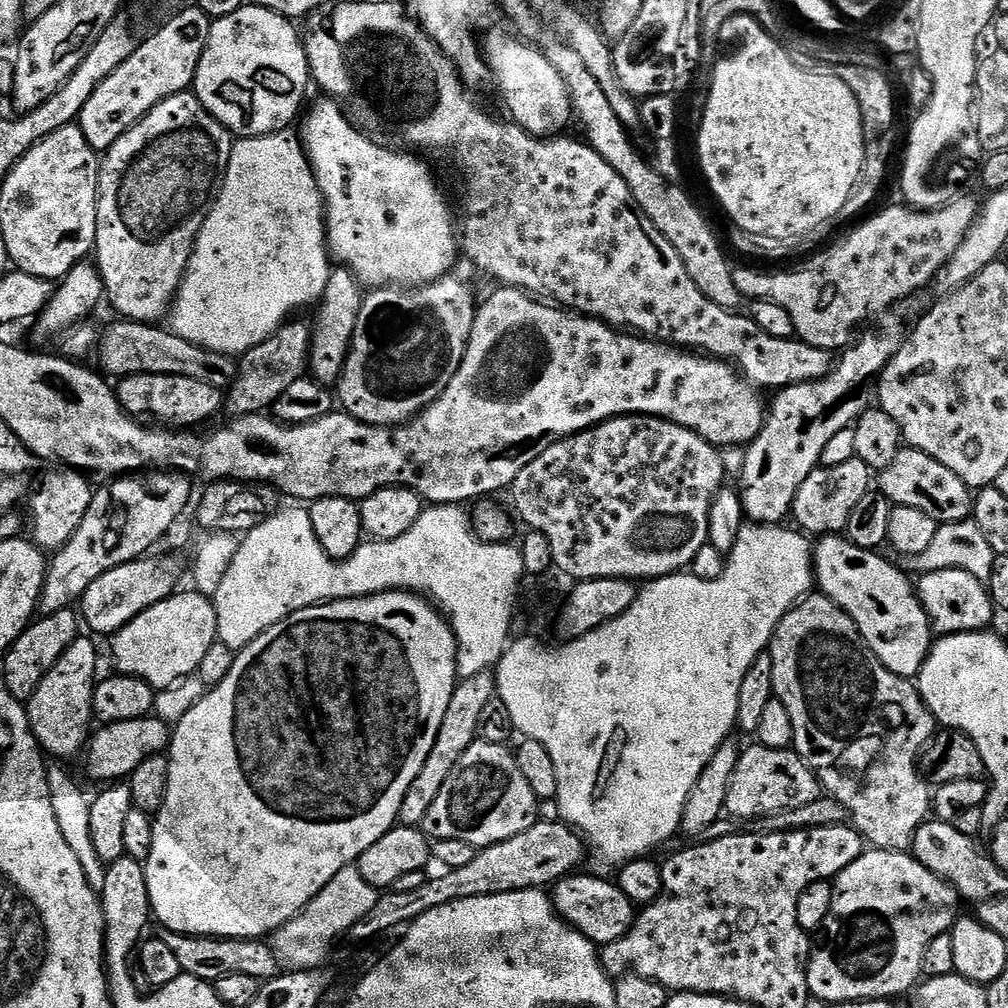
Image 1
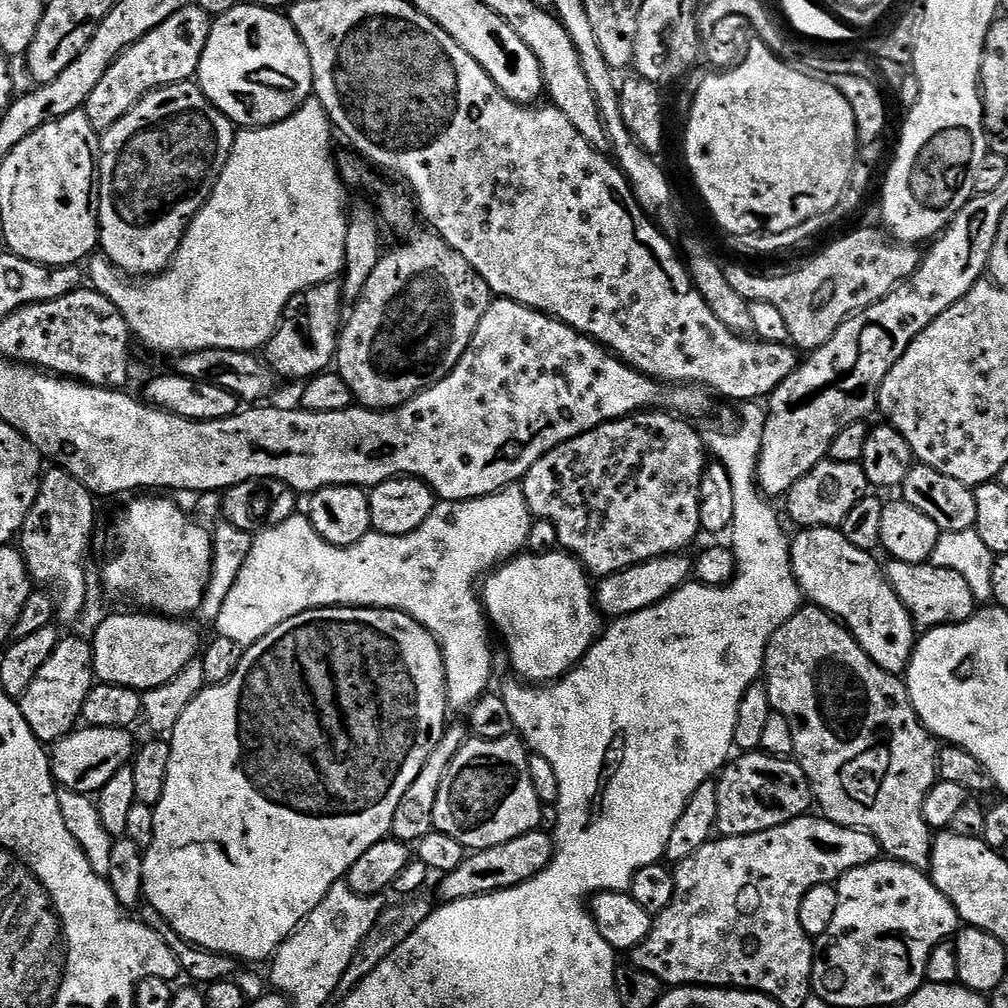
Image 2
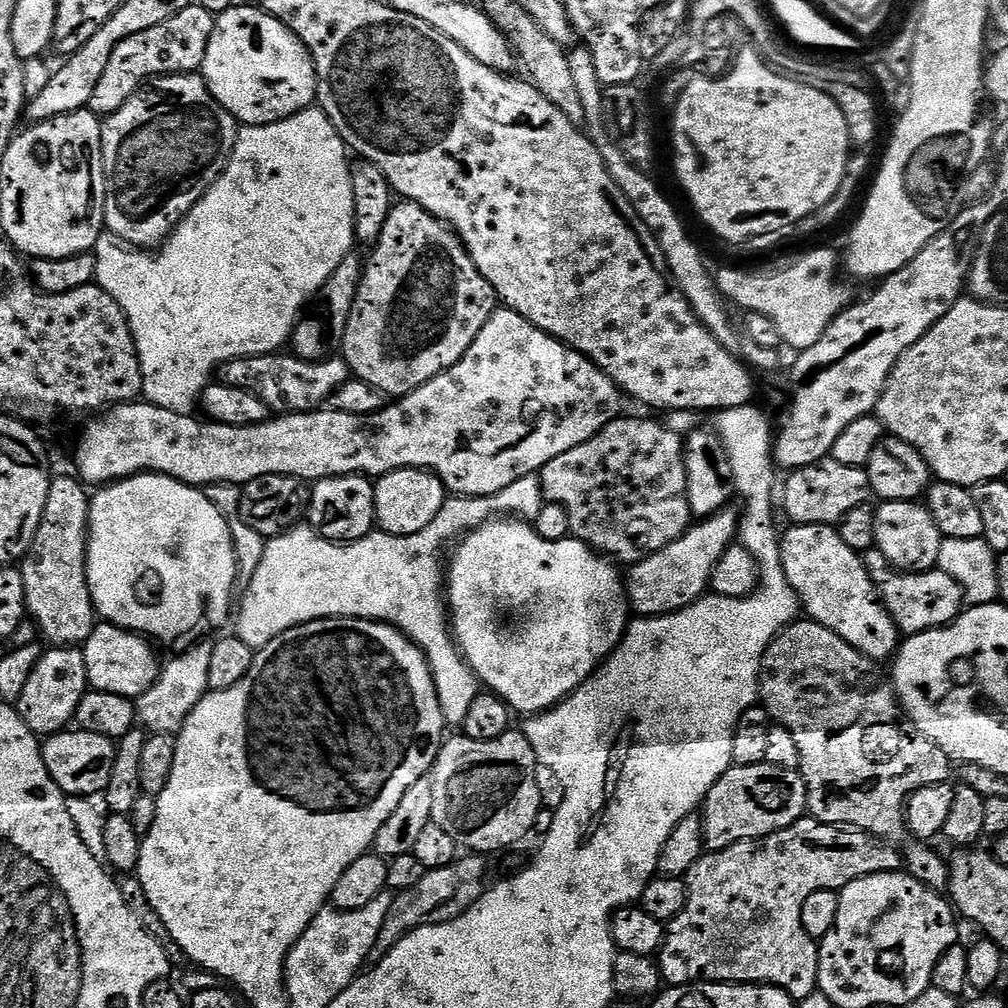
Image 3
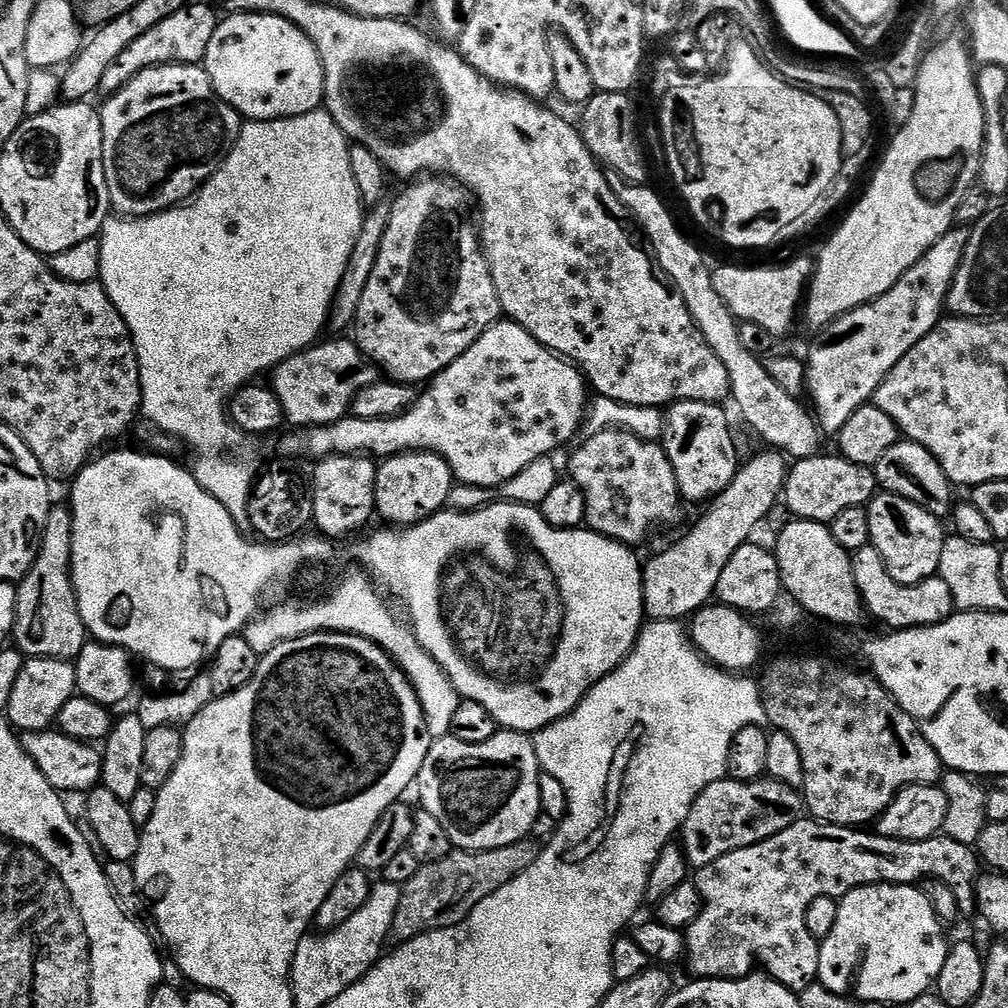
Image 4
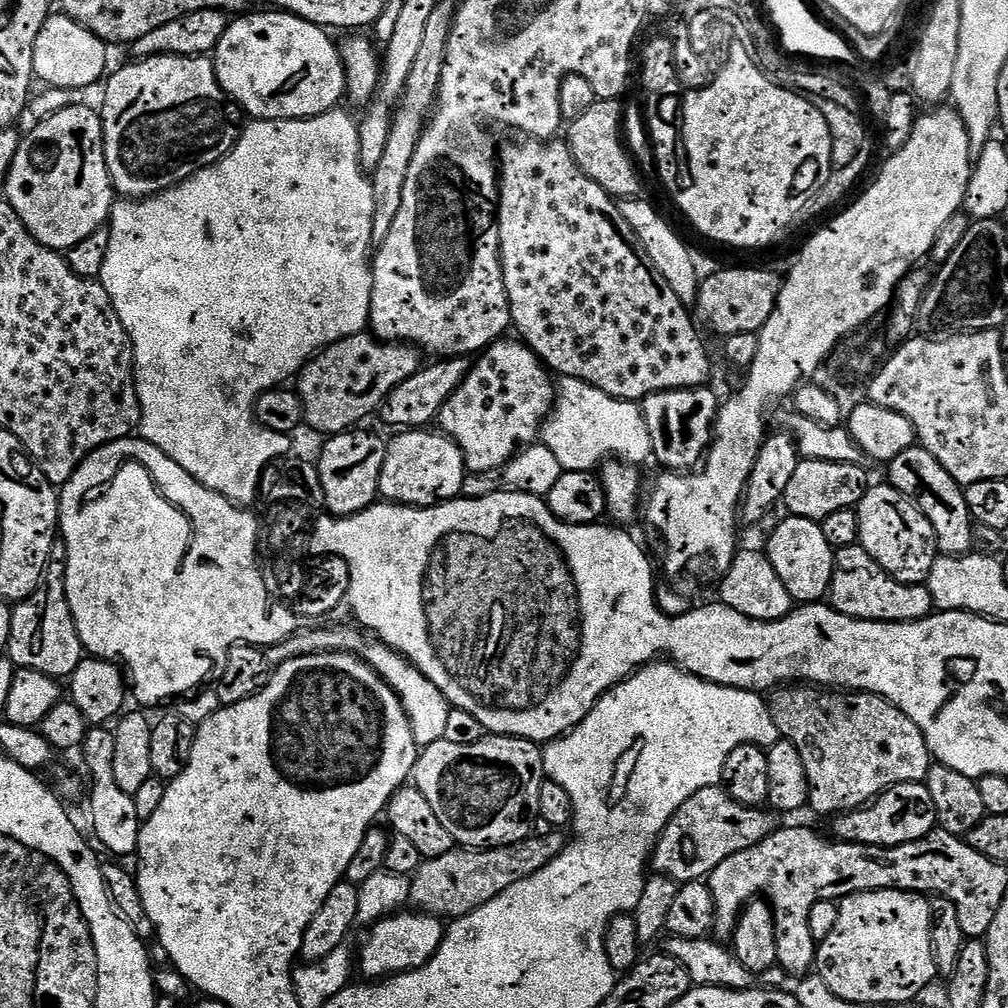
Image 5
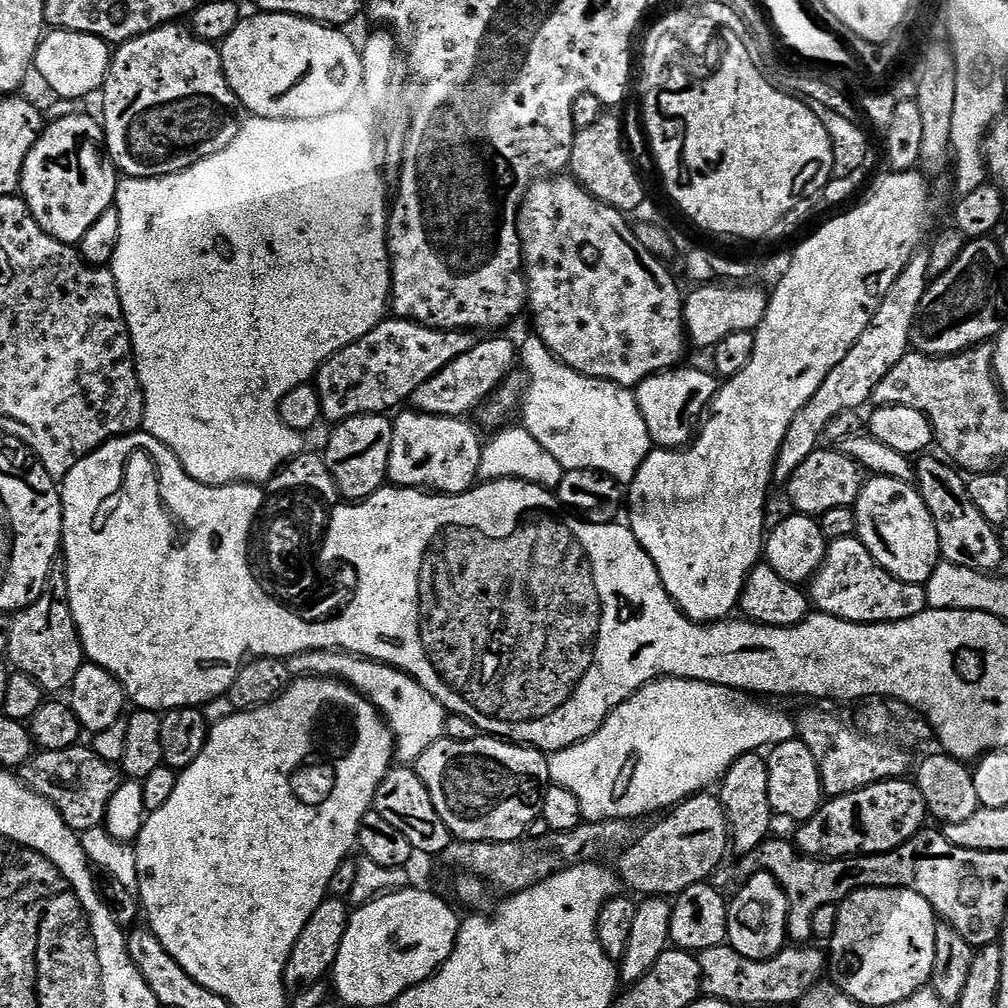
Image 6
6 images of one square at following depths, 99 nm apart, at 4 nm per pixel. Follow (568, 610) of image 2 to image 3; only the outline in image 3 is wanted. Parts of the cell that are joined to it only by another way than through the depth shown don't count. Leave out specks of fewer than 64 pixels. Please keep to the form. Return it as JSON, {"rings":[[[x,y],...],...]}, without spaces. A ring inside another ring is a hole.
{"rings":[[[493,518],[483,528],[473,528],[471,533],[463,537],[462,542],[455,545],[456,560],[446,564],[446,612],[454,625],[454,639],[456,647],[462,650],[464,660],[470,665],[477,681],[487,691],[501,697],[509,705],[513,713],[535,714],[546,712],[553,704],[565,700],[578,686],[592,677],[593,672],[607,660],[609,654],[615,650],[624,638],[626,619],[626,584],[623,579],[616,577],[613,565],[607,559],[601,558],[593,552],[587,544],[581,544],[569,538],[552,544],[537,536],[535,527],[529,526],[519,518]]]}

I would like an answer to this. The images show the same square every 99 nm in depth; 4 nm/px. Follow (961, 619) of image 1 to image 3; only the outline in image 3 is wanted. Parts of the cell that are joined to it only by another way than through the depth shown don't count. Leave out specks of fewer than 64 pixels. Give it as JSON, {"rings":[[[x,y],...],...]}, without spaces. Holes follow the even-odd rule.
{"rings":[[[877,547],[863,553],[864,565],[868,567],[868,573],[876,584],[876,590],[880,593],[880,601],[888,608],[888,612],[894,618],[896,628],[905,637],[917,636],[919,632],[929,632],[931,628],[946,628],[961,612],[965,611],[966,601],[962,586],[950,578],[950,574],[939,570],[930,572],[902,572],[892,567],[885,556]]]}

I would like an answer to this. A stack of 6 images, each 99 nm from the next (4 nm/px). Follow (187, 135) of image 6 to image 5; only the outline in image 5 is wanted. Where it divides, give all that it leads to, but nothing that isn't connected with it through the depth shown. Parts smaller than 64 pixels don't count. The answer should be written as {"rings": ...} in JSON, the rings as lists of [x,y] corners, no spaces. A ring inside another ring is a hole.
{"rings":[[[146,56],[133,59],[131,62],[133,64],[118,69],[116,73],[113,71],[107,77],[106,83],[103,85],[103,88],[105,87],[104,108],[99,109],[99,114],[104,122],[104,157],[106,158],[108,173],[112,179],[113,189],[124,198],[143,198],[145,196],[156,196],[160,192],[182,183],[183,180],[190,179],[201,168],[208,168],[220,161],[240,141],[242,109],[231,96],[228,96],[222,90],[222,86],[216,77],[216,65],[208,56]]]}

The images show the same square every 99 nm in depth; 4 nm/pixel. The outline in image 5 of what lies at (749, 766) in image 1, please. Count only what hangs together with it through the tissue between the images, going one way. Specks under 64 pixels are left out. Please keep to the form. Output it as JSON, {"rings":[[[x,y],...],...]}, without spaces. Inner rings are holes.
{"rings":[[[720,786],[698,790],[698,794],[694,794],[694,798],[686,798],[674,818],[670,818],[656,844],[656,851],[652,853],[651,871],[669,876],[679,885],[688,884],[691,880],[704,880],[712,875],[714,869],[722,866],[730,854],[750,850],[750,846],[758,846],[758,842],[776,831],[777,817],[771,811],[764,811],[768,810],[733,800],[732,795]]]}

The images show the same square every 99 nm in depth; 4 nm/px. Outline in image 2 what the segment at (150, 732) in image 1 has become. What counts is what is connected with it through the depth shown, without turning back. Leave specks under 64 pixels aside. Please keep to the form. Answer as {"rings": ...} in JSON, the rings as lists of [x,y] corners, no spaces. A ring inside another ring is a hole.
{"rings":[[[91,726],[69,732],[67,736],[51,745],[52,777],[56,779],[60,788],[71,792],[77,792],[83,796],[99,793],[100,788],[106,786],[106,782],[110,782],[114,774],[118,774],[118,770],[131,765],[138,747],[138,740],[135,740],[132,734],[127,728],[93,728]]]}

